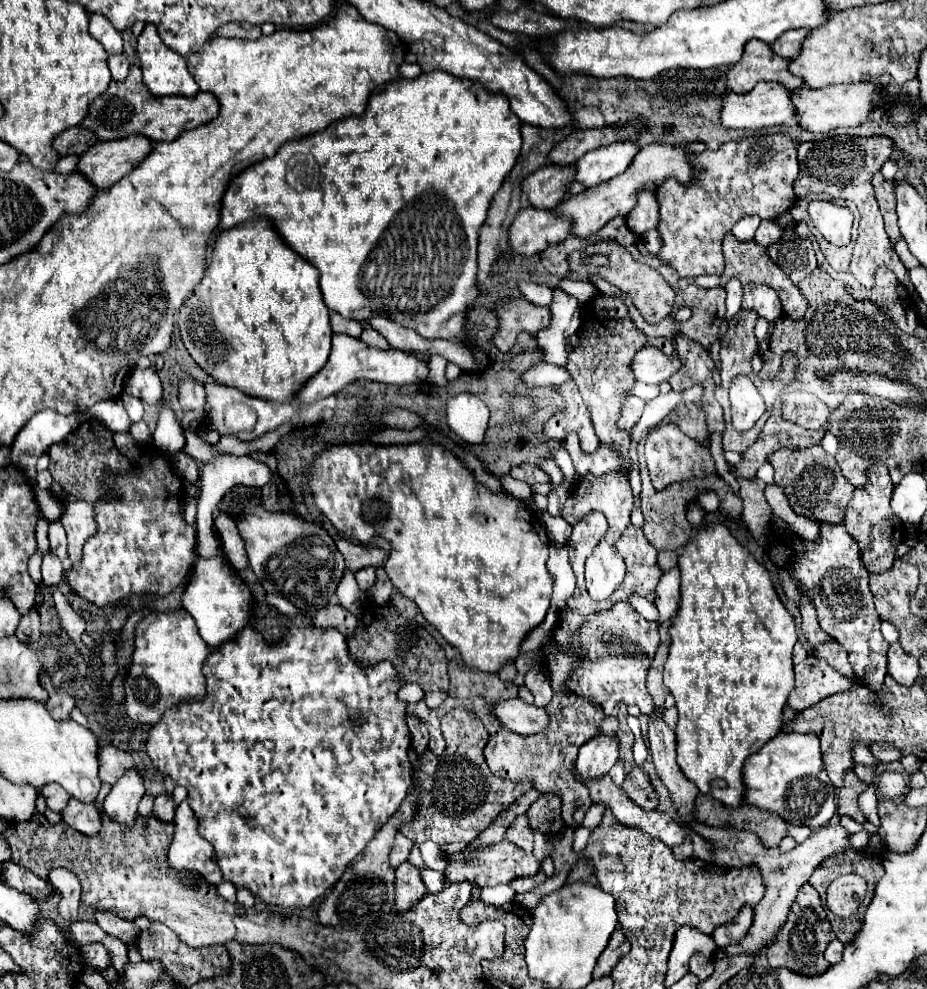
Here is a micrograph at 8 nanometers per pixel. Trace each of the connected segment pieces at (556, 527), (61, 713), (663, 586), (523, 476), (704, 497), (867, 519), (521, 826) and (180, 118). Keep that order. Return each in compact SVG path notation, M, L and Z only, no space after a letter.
M538 512L538 518L544 524L544 528L546 528L546 532L548 532L548 536L550 536L552 542L564 544L570 538L572 526L564 518L554 518L548 512Z
M40 674L40 686L48 692L48 700L46 700L46 710L50 712L50 716L54 720L68 720L74 704L74 698L70 694L66 694L62 688L54 688L50 682L50 674Z
M678 568L668 570L662 578L660 584L656 586L656 598L654 598L654 606L660 612L660 624L668 622L676 610L678 610L678 602L680 602L680 574Z
M518 464L518 466L512 466L510 468L510 474L518 480L524 480L528 484L534 484L534 482L550 482L548 474L542 472L538 466L534 464Z
M704 492L704 494L700 494L700 496L696 498L696 502L698 502L698 506L700 506L704 512L708 512L708 514L716 514L718 508L720 508L720 500L718 500L718 496L716 496L714 492Z
M876 462L866 470L866 484L864 488L856 488L850 504L846 506L846 516L844 516L844 526L848 534L856 540L862 556L862 564L866 566L868 572L886 572L894 558L896 558L896 546L904 542L906 530L900 524L900 518L892 512L890 508L890 496L894 490L894 484L888 476L888 468L884 462Z
M518 816L506 830L506 838L512 840L516 846L520 846L526 854L532 852L532 846L534 846L534 834L532 830L528 828L528 820L526 816Z
M136 70L136 74L128 74L122 82L110 82L106 92L100 94L86 114L86 118L80 122L82 128L96 134L98 142L106 140L120 140L128 138L130 134L140 134L150 138L152 142L172 142L176 140L184 130L198 128L212 120L212 116L218 114L218 100L210 92L198 92L196 96L162 96L156 98L144 88L142 78Z

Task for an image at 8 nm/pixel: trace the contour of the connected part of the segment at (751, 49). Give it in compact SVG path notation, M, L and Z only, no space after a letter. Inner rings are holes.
M750 40L740 62L726 72L726 84L734 92L750 92L758 82L780 82L788 90L802 84L788 72L788 60L780 60L762 40Z

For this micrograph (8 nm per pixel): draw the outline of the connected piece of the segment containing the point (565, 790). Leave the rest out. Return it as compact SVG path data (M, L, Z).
M554 652L548 656L548 668L550 668L550 680L552 686L558 686L554 690L552 702L546 706L550 714L550 726L532 736L520 736L514 734L506 728L490 736L484 758L490 768L490 772L498 778L506 778L512 782L520 780L532 780L536 790L540 792L550 792L562 798L562 808L564 808L564 820L566 826L576 828L580 826L580 820L584 818L586 810L592 806L592 800L588 796L588 788L574 780L572 776L572 764L578 756L580 744L590 740L596 734L618 734L618 720L608 718L602 714L602 708L596 708L596 704L588 704L588 700L576 700L576 696L564 696L564 680L568 678L568 672L572 670L572 656L564 656L562 652Z

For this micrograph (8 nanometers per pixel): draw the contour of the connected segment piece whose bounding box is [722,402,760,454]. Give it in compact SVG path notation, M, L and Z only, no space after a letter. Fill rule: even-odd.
M724 402L722 408L724 408L724 420L726 420L726 430L724 430L724 436L722 436L724 450L736 450L736 452L744 454L746 448L754 444L754 440L760 432L750 432L750 430L738 432L738 430L734 430L734 426L730 424L730 404Z

